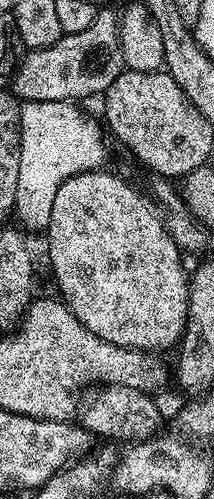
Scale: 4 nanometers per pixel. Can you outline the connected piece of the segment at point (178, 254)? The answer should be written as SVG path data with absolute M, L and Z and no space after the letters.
M93 171L90 173L79 173L66 179L62 187L58 187L58 195L54 195L54 207L50 211L50 223L46 230L48 236L48 261L52 264L52 273L56 276L56 285L60 288L59 296L62 298L69 311L98 339L106 339L106 343L114 343L119 349L125 351L152 351L148 349L168 349L177 344L183 338L188 328L188 297L190 294L190 273L184 270L185 258L179 246L163 227L156 216L153 206L147 200L140 198L140 193L132 185L127 185L120 177L105 171Z

